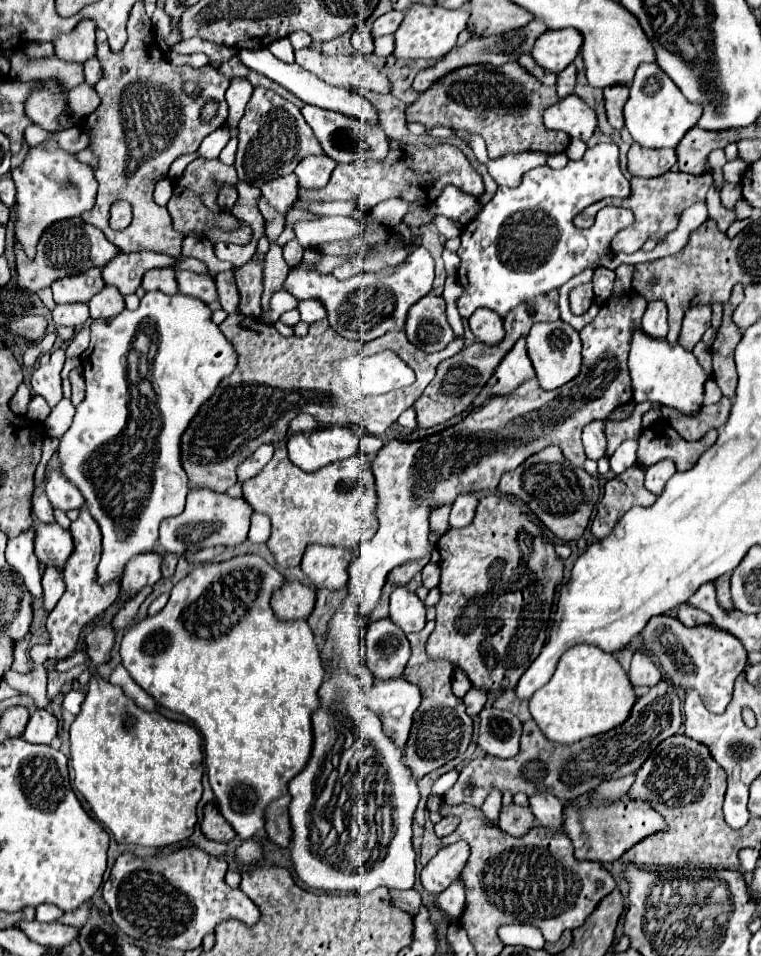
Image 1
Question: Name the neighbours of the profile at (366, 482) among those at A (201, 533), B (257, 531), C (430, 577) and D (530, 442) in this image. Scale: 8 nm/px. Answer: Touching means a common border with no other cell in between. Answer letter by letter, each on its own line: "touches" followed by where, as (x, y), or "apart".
A: touches (248, 503)
B: touches (270, 523)
C: apart
D: touches (375, 508)

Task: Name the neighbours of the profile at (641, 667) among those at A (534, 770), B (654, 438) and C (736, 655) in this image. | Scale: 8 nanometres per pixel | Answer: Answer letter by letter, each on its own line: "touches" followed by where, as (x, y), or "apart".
A: touches (650, 685)
B: apart
C: touches (655, 660)

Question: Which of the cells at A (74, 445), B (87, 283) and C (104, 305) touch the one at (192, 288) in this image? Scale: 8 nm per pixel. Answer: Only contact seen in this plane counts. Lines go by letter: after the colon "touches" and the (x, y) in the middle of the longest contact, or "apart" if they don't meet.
A: touches (194, 297)
B: apart
C: apart

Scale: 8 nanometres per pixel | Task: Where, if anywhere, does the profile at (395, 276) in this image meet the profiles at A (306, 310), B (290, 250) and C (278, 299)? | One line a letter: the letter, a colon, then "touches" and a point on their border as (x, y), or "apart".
A: touches (318, 301)
B: touches (300, 261)
C: touches (291, 295)

